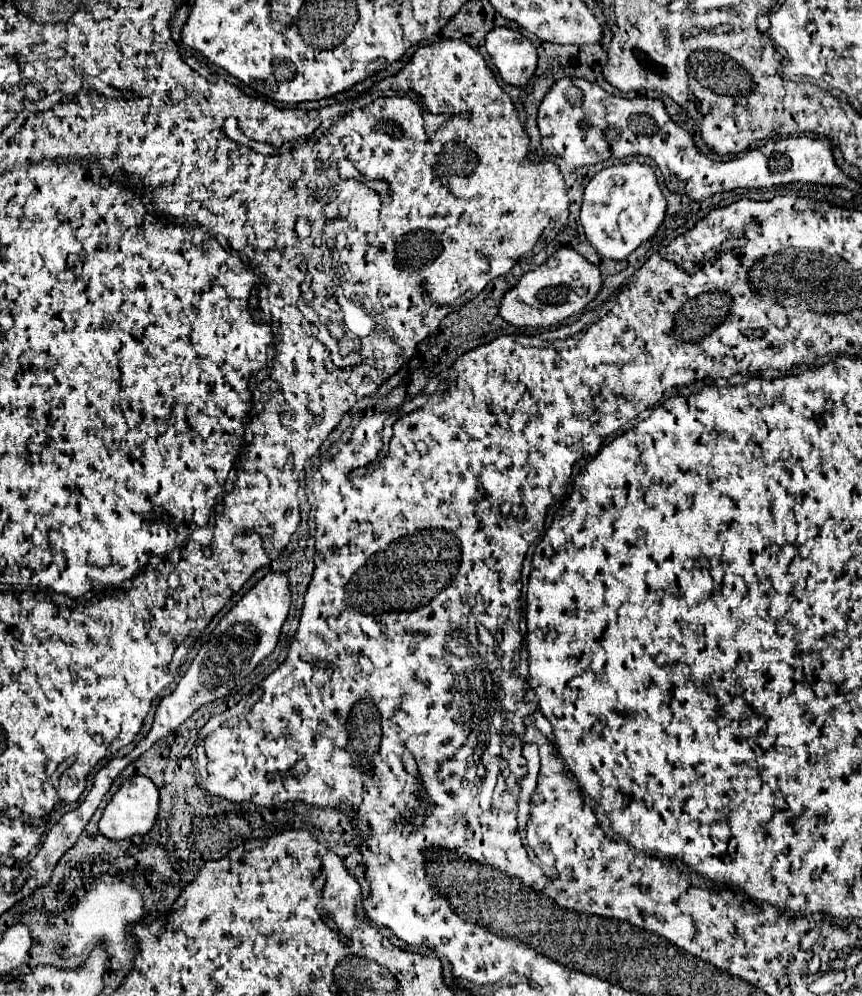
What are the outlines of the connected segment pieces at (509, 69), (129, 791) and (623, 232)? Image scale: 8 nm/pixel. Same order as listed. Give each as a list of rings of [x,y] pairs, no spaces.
[[[498,26],[486,36],[486,50],[506,84],[522,86],[534,74],[538,56],[534,44],[520,32]]]
[[[132,776],[122,782],[120,790],[108,802],[102,818],[100,818],[100,832],[110,840],[122,840],[136,834],[150,832],[158,814],[158,788],[146,776]]]
[[[630,162],[608,166],[588,182],[582,198],[580,222],[584,226],[588,242],[602,258],[624,260],[642,242],[656,234],[656,230],[664,222],[664,212],[666,198],[660,192],[652,168],[646,164]]]

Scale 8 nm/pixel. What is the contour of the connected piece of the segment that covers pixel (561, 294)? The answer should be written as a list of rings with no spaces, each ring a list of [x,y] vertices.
[[[560,248],[552,260],[556,266],[544,262],[536,270],[530,270],[520,276],[514,288],[510,288],[498,308],[498,316],[516,328],[546,328],[558,324],[574,314],[578,314],[600,290],[602,276],[600,270],[590,264],[572,248]]]

